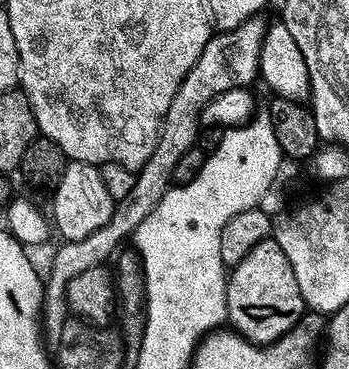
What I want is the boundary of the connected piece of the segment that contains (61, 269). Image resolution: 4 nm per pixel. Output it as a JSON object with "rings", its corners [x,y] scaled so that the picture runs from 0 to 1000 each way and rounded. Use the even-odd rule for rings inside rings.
{"rings":[[[734,43],[702,54],[702,65],[673,81],[607,89],[576,152],[564,152],[564,173],[553,173],[553,184],[542,184],[542,195],[524,209],[519,238],[507,244],[507,260],[496,266],[496,282],[484,287],[484,304],[467,328],[450,401],[387,474],[381,520],[370,520],[370,531],[358,531],[358,542],[332,556],[324,585],[266,637],[249,640],[244,650],[183,653],[169,661],[175,667],[155,688],[140,737],[126,751],[117,913],[138,957],[166,951],[175,908],[203,856],[192,818],[198,759],[258,726],[298,718],[307,699],[315,691],[318,699],[352,667],[352,650],[384,637],[415,585],[427,585],[427,575],[438,575],[438,564],[461,553],[461,531],[473,531],[473,520],[496,501],[507,434],[519,434],[530,412],[562,404],[590,287],[613,266],[633,260],[633,249],[716,236],[716,222],[742,211],[742,154],[759,89],[759,60],[748,51],[751,46]]]}

